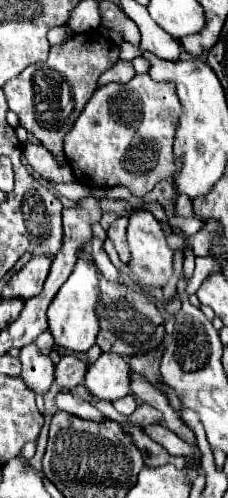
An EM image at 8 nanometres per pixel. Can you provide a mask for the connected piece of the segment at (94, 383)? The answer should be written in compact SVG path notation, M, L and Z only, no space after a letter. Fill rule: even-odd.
M102 353L88 365L84 387L90 395L106 401L122 399L130 393L130 365L122 355Z

